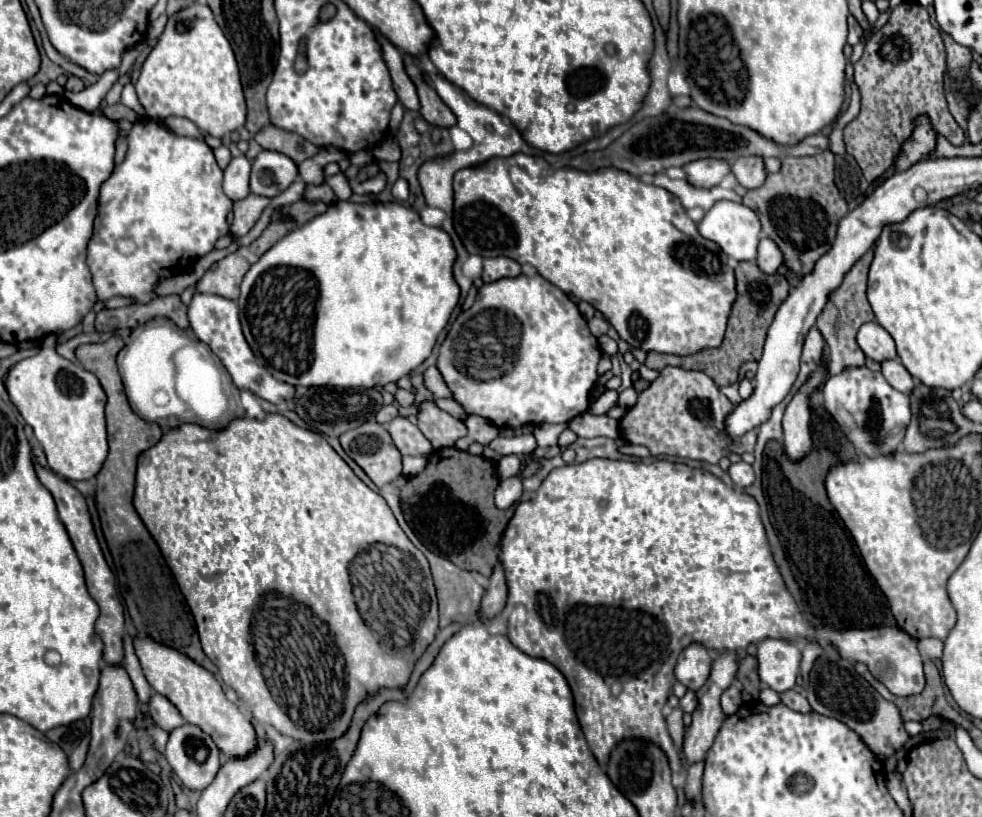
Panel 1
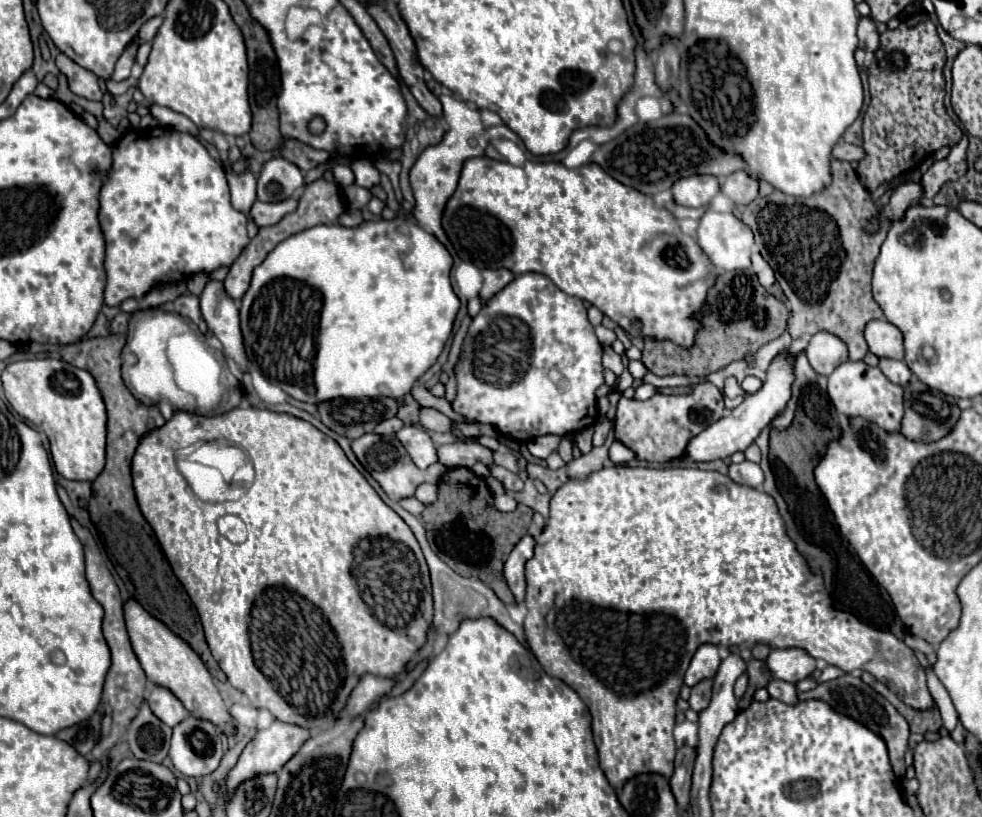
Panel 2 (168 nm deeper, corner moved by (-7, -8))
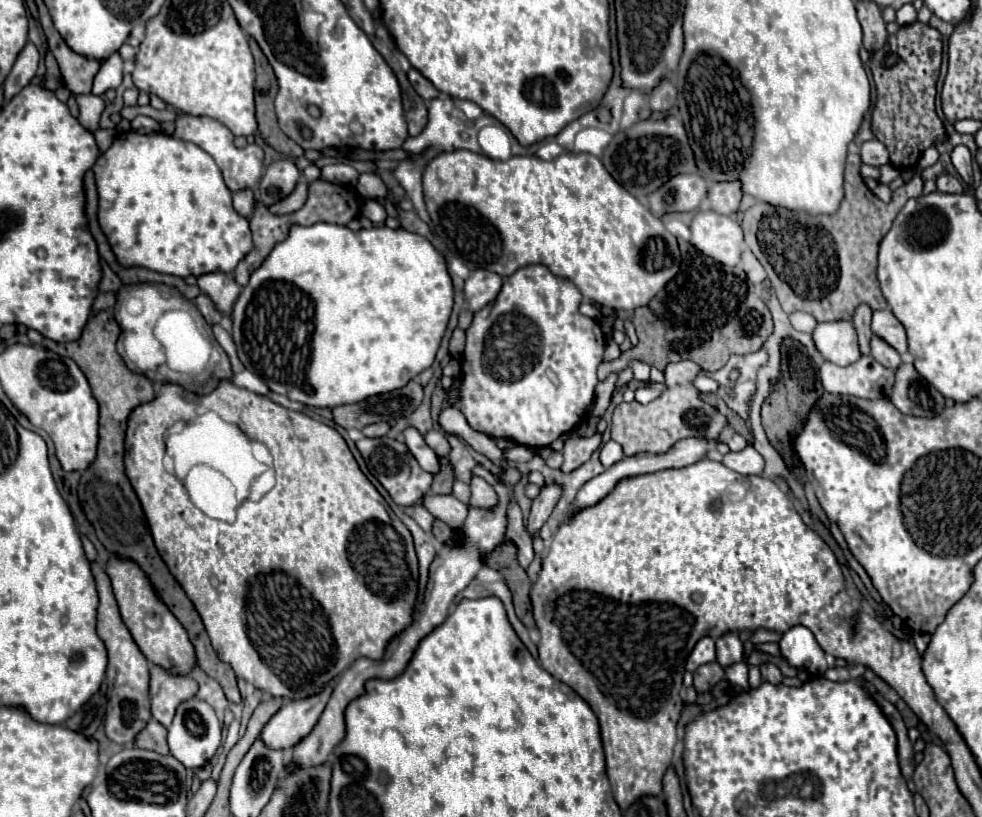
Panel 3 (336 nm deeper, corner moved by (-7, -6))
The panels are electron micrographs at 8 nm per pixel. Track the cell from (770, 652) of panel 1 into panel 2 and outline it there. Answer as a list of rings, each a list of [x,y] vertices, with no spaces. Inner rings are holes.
[[[799,647],[789,649],[771,649],[767,657],[767,667],[777,679],[795,683],[809,677],[815,671],[815,659]]]

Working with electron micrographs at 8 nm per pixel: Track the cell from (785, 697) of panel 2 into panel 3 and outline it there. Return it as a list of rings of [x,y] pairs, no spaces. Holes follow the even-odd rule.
[[[769,663],[769,665],[761,665],[759,669],[761,669],[761,675],[763,675],[763,681],[773,683],[773,685],[779,685],[783,681],[783,675],[781,675],[781,671],[775,665]]]

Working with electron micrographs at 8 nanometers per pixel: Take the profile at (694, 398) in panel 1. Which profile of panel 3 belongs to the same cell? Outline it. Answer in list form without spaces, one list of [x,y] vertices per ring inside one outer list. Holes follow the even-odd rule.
[[[687,361],[687,369],[683,369],[681,363],[673,363],[671,367],[667,367],[667,391],[663,395],[659,395],[655,401],[647,405],[639,405],[637,401],[623,401],[615,407],[611,437],[623,447],[625,455],[635,455],[641,451],[665,453],[667,449],[671,449],[671,445],[685,437],[705,437],[709,441],[715,441],[721,435],[721,431],[727,427],[727,419],[715,407],[699,399],[697,389],[691,385],[697,373],[699,367],[693,361]],[[685,371],[687,375],[683,375]]]

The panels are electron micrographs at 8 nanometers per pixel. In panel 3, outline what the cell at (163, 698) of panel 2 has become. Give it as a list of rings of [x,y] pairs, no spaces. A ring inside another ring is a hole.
[[[151,665],[151,715],[157,719],[161,725],[169,727],[175,709],[183,703],[189,701],[197,693],[197,683],[193,677],[183,677],[183,675],[171,675],[165,669]]]

